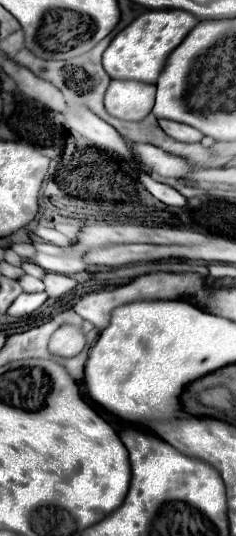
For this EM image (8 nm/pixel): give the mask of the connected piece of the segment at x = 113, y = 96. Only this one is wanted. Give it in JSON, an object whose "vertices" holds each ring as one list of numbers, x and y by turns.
{"vertices":[[113,80,105,92,105,110,121,120,143,120,155,102,155,84]]}

